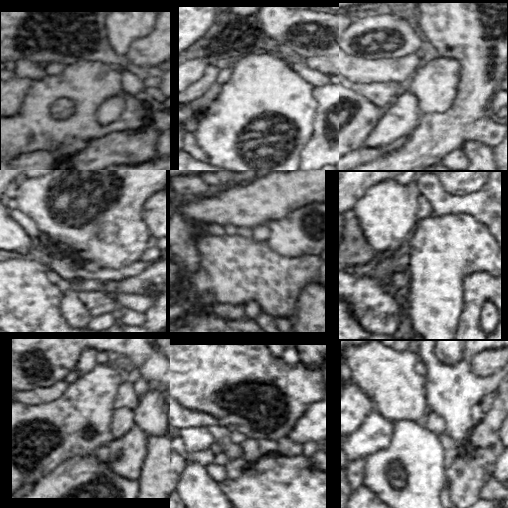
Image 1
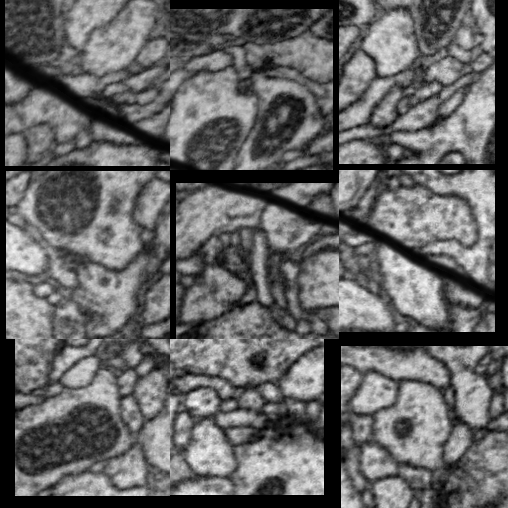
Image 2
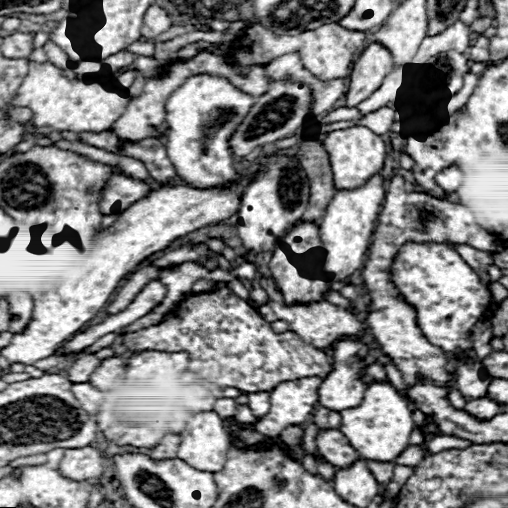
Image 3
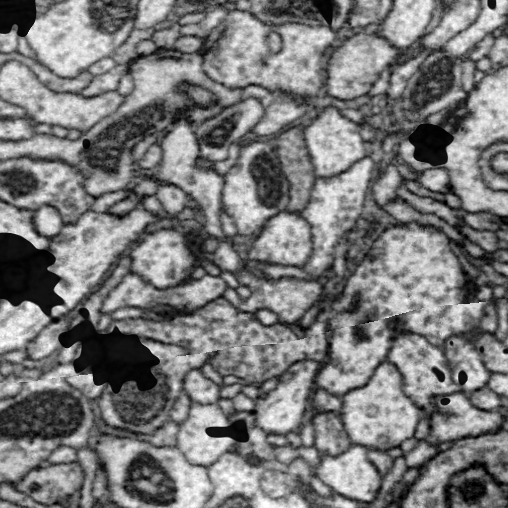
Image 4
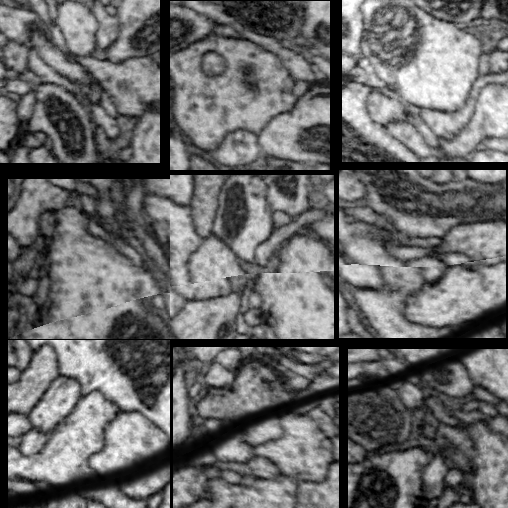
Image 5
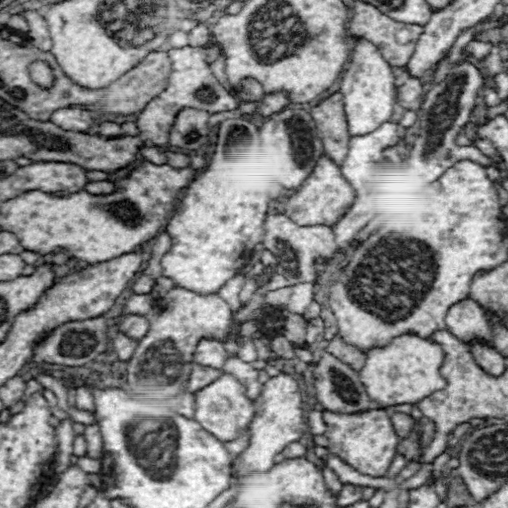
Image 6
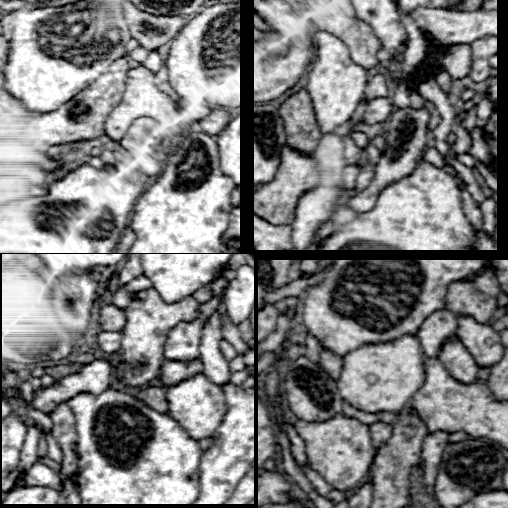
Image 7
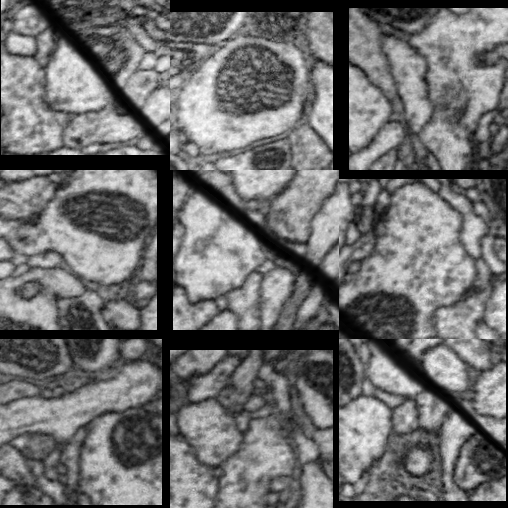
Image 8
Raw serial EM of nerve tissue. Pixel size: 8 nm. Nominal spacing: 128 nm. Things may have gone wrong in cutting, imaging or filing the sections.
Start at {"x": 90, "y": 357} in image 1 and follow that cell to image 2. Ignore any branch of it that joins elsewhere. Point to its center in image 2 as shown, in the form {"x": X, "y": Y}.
{"x": 70, "y": 323}

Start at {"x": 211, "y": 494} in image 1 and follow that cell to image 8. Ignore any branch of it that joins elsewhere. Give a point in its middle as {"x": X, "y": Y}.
{"x": 214, "y": 435}

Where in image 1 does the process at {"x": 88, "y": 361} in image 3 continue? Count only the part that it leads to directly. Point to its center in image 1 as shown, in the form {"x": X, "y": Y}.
{"x": 126, "y": 397}

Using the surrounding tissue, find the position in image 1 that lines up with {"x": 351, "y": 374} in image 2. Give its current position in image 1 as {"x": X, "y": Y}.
{"x": 350, "y": 404}

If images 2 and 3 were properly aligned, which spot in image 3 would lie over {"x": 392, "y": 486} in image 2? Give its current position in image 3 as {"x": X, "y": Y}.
{"x": 358, "y": 489}

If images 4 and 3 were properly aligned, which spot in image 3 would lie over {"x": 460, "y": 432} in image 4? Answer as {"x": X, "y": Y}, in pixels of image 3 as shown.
{"x": 454, "y": 430}

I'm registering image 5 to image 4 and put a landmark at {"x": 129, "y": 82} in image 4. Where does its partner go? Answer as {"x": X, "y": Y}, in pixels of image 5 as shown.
{"x": 373, "y": 108}

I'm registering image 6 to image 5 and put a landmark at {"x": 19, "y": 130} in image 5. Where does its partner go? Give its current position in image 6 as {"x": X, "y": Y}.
{"x": 505, "y": 88}

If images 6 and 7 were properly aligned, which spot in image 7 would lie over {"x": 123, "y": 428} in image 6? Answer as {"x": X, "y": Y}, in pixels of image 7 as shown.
{"x": 99, "y": 431}

